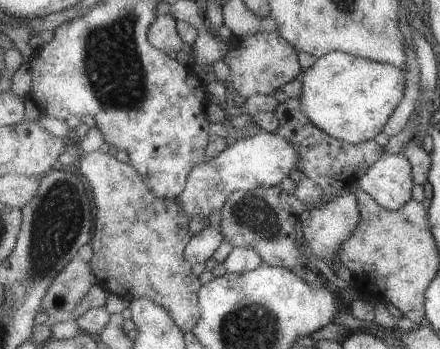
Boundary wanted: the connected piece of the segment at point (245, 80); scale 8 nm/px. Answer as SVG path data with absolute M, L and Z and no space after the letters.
M258 32L238 38L238 42L239 45L230 51L224 62L230 68L230 87L245 99L256 94L273 96L277 89L297 79L303 72L296 48L279 32Z

